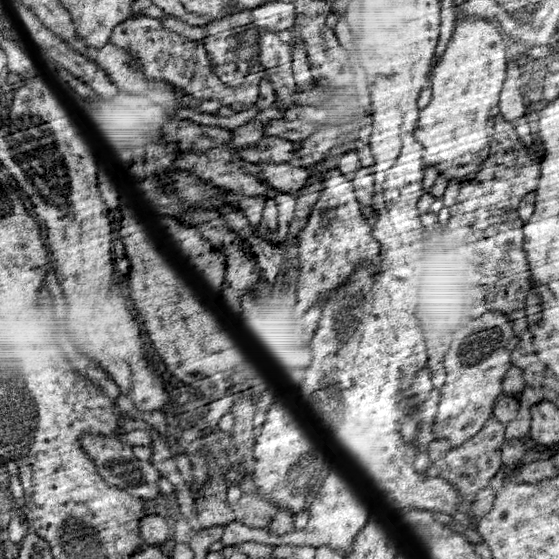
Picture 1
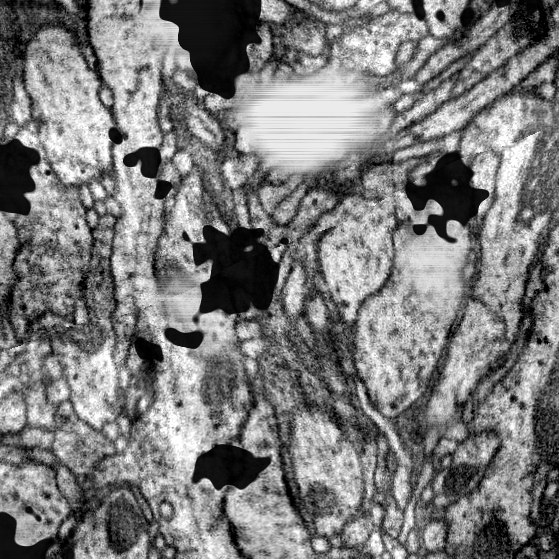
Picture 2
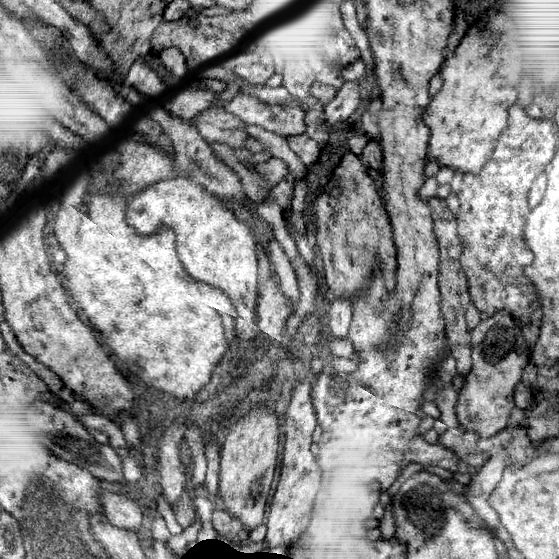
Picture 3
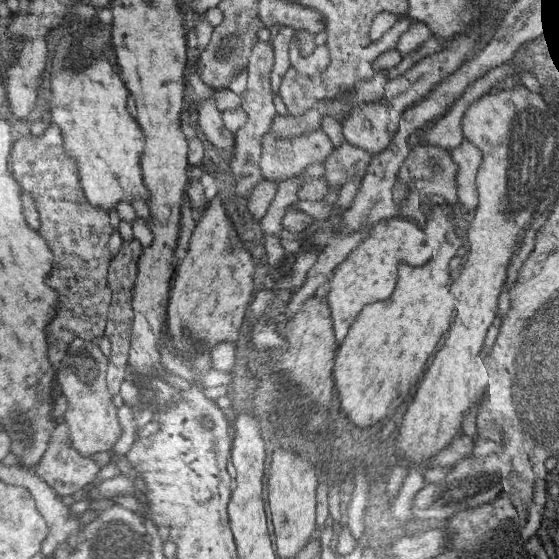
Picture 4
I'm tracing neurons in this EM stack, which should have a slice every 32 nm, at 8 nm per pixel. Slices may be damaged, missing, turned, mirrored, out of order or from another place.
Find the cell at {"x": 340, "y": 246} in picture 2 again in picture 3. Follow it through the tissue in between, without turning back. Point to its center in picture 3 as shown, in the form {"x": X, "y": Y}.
{"x": 215, "y": 242}

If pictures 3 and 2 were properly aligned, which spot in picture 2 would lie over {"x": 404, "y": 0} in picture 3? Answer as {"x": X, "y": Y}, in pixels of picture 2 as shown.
{"x": 129, "y": 12}

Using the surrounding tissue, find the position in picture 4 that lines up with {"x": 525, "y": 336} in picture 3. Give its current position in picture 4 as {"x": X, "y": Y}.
{"x": 60, "y": 354}

